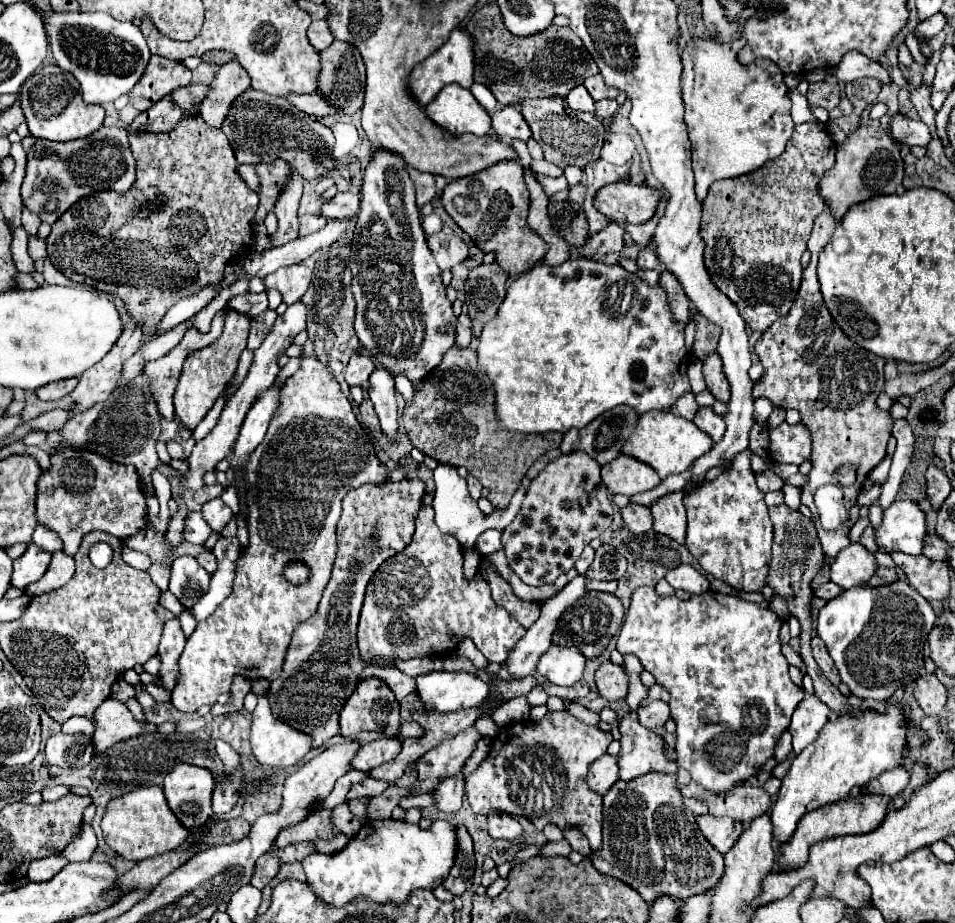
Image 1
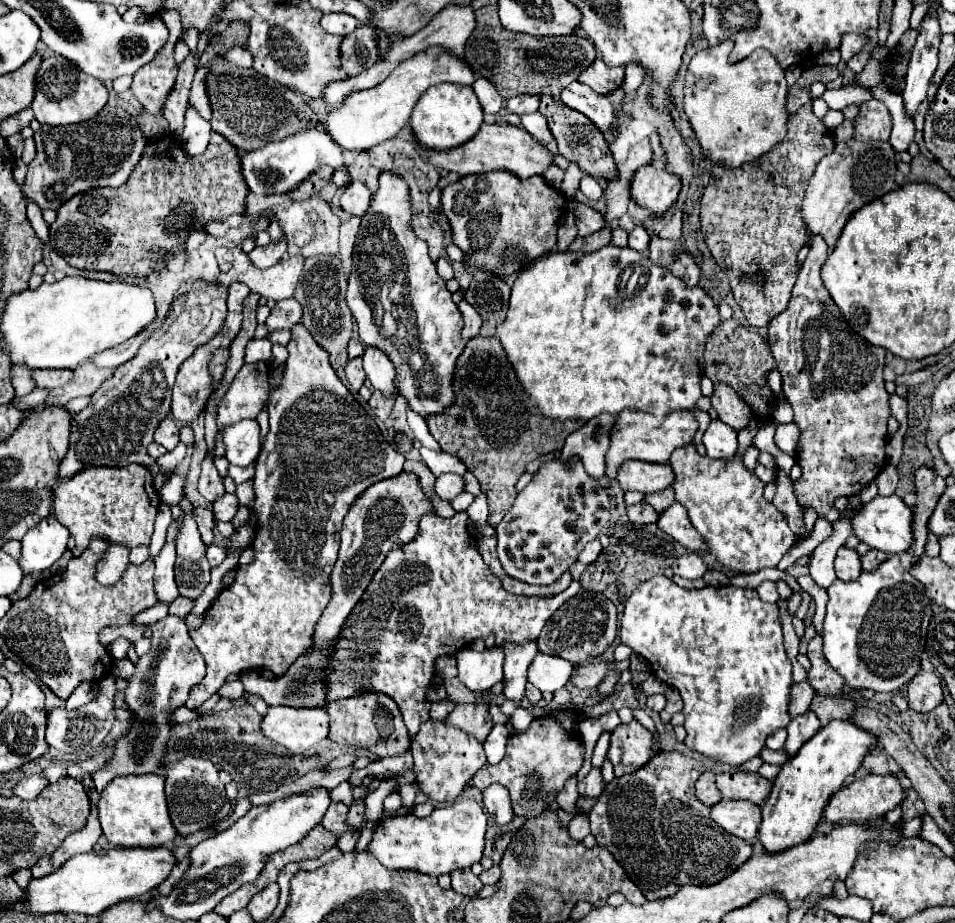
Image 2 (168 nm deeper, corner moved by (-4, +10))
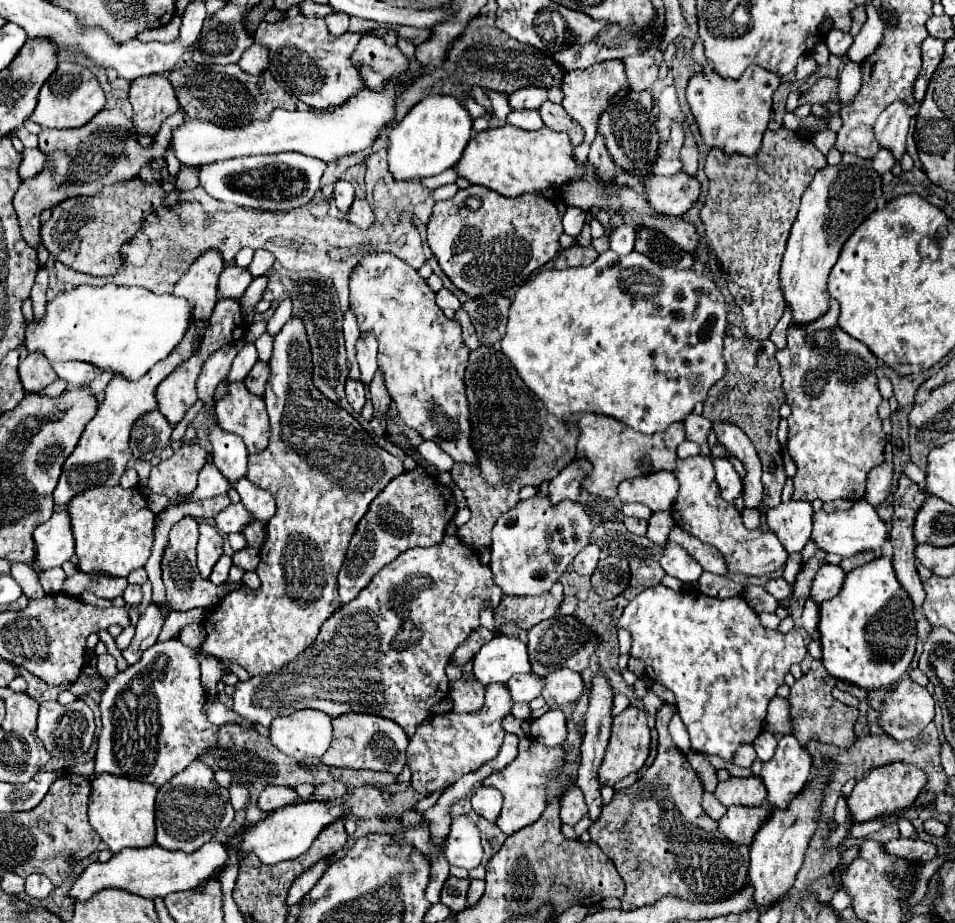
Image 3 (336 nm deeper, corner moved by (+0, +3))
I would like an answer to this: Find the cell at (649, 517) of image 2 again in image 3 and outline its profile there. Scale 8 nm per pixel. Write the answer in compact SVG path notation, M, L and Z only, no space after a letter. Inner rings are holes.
M624 517L624 525L630 533L634 535L646 535L646 527L648 523L644 519L636 519L636 517Z

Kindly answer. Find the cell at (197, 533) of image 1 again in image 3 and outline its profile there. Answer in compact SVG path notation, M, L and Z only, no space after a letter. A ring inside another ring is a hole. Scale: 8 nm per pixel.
M202 521L200 523L200 539L198 539L198 569L202 577L208 579L208 573L212 571L212 565L222 555L222 537L216 527Z

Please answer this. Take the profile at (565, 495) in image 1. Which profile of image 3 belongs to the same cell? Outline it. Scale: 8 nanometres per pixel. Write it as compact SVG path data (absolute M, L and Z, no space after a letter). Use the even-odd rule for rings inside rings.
M536 493L532 499L518 501L518 505L506 511L492 529L492 545L490 545L490 569L494 573L496 585L500 585L506 595L544 595L558 581L558 577L568 569L574 557L590 543L590 533L594 529L594 521L584 511L584 505L578 501L562 501L560 505L552 505L550 495Z

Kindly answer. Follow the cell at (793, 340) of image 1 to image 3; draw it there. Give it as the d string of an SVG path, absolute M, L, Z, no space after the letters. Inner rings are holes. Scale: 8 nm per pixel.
M830 297L828 311L808 325L790 325L788 345L776 351L776 361L780 363L780 375L784 381L782 389L786 393L786 403L792 409L788 417L790 431L786 447L798 467L794 475L794 499L822 499L824 503L832 499L858 501L864 498L870 469L884 463L888 437L882 431L882 419L876 411L882 403L876 377L876 357L868 347L838 327L838 313L840 305Z

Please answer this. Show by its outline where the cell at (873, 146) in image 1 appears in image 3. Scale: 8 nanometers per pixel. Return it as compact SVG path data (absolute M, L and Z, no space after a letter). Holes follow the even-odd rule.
M844 153L838 165L826 165L814 175L810 187L802 195L800 211L792 225L780 269L784 299L792 307L796 325L810 323L828 309L826 281L830 269L838 261L846 239L878 207L880 197L882 175L872 167L872 159Z

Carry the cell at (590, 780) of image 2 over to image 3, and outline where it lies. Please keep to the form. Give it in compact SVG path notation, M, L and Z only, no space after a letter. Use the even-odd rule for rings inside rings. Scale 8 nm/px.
M576 785L568 787L562 801L560 801L562 823L576 825L586 813L588 813L588 807L586 807L586 801L584 801L584 793Z

